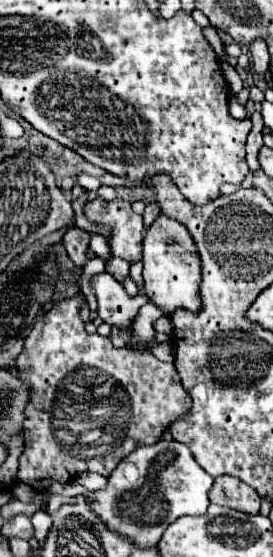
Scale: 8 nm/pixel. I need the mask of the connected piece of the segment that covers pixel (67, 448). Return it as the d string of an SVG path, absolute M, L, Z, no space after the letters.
M73 296L73 298L67 298L67 300L61 300L57 302L47 314L39 316L33 330L29 332L29 336L25 338L25 346L23 346L23 352L19 354L17 358L17 370L19 370L19 378L21 382L29 388L29 402L27 402L27 408L25 408L25 452L23 456L19 458L19 474L17 474L17 480L31 486L33 490L37 492L47 492L49 486L53 482L71 482L71 478L75 478L77 474L83 474L83 472L97 472L101 476L109 476L117 464L121 462L123 456L127 456L129 452L133 452L135 448L139 446L147 446L147 444L155 444L161 434L167 430L169 422L173 422L179 414L191 410L191 396L185 392L185 388L181 386L181 380L179 380L179 374L175 370L173 364L165 364L161 360L157 360L153 354L149 352L139 352L139 350L133 350L129 346L125 348L115 348L111 338L103 338L103 336L89 336L83 328L83 320L79 318L79 310L81 306L85 304L85 298L83 296Z

